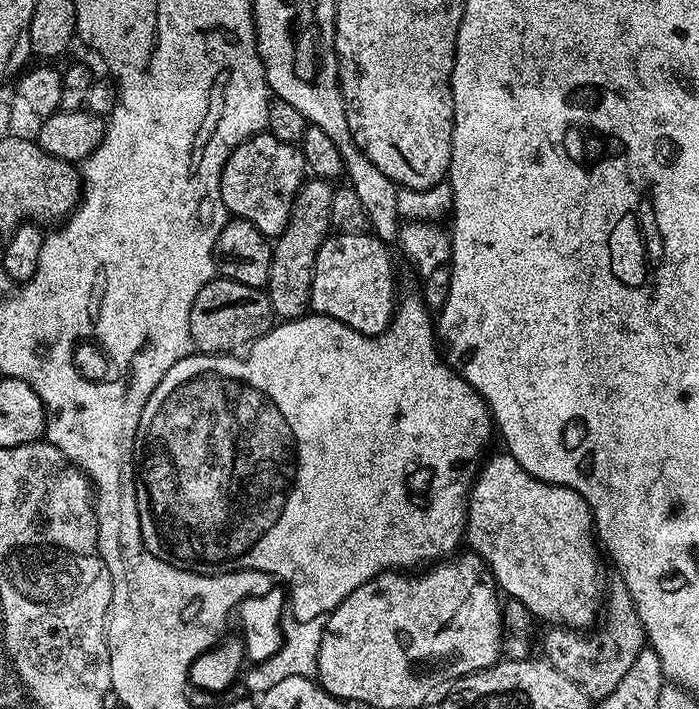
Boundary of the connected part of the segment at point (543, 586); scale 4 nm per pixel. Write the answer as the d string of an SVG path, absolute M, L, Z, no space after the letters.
M501 454L501 456L489 455L481 463L478 469L478 475L473 479L471 489L468 494L468 523L466 525L466 540L470 543L471 551L475 552L485 564L488 565L488 571L496 579L499 591L505 597L522 602L532 611L533 617L537 621L549 620L547 623L552 626L563 626L566 628L575 628L577 630L588 630L597 623L598 617L602 612L602 605L606 599L606 579L600 573L600 560L596 557L597 541L594 539L594 521L592 510L587 502L574 490L566 486L557 484L547 484L538 478L534 478L519 464L513 456Z

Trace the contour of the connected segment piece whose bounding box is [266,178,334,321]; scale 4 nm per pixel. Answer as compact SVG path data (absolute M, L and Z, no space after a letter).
M305 179L292 203L288 225L280 236L275 237L272 244L272 261L266 291L270 306L281 321L298 320L309 311L314 262L318 258L318 250L328 239L332 228L330 198L333 191L333 185L329 181Z

